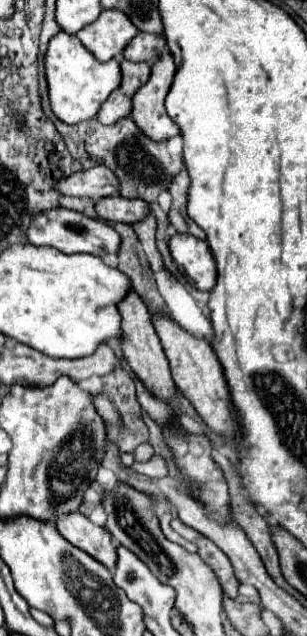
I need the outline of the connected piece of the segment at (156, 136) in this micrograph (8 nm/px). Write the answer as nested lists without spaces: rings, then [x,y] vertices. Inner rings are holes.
[[[171,54],[161,56],[153,68],[147,84],[133,96],[133,120],[135,124],[153,140],[167,140],[179,134],[177,122],[167,116],[165,96],[173,84],[175,76],[175,60]]]

